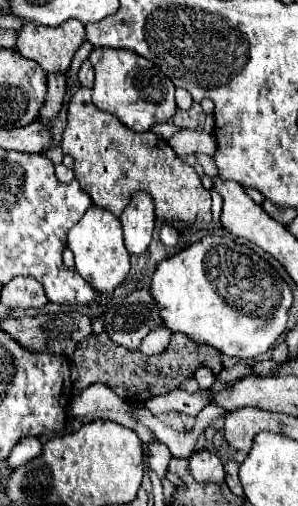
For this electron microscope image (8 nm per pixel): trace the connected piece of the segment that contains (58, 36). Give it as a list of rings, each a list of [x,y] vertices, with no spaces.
[[[74,19],[56,27],[34,25],[28,21],[18,33],[16,49],[22,57],[36,61],[46,73],[66,71],[76,49],[84,41],[84,35],[84,25]]]

